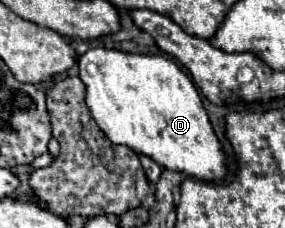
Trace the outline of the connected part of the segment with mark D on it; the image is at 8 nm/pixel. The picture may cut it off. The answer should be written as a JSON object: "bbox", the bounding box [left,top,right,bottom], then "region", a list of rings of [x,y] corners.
{"bbox":[77,48,225,182],"region":[[[91,48],[77,60],[79,78],[85,84],[87,108],[103,130],[103,134],[113,142],[153,158],[159,166],[167,170],[185,172],[205,182],[215,182],[225,176],[225,154],[201,104],[199,92],[191,78],[167,56],[145,56],[133,52],[119,52],[109,48]]]}

